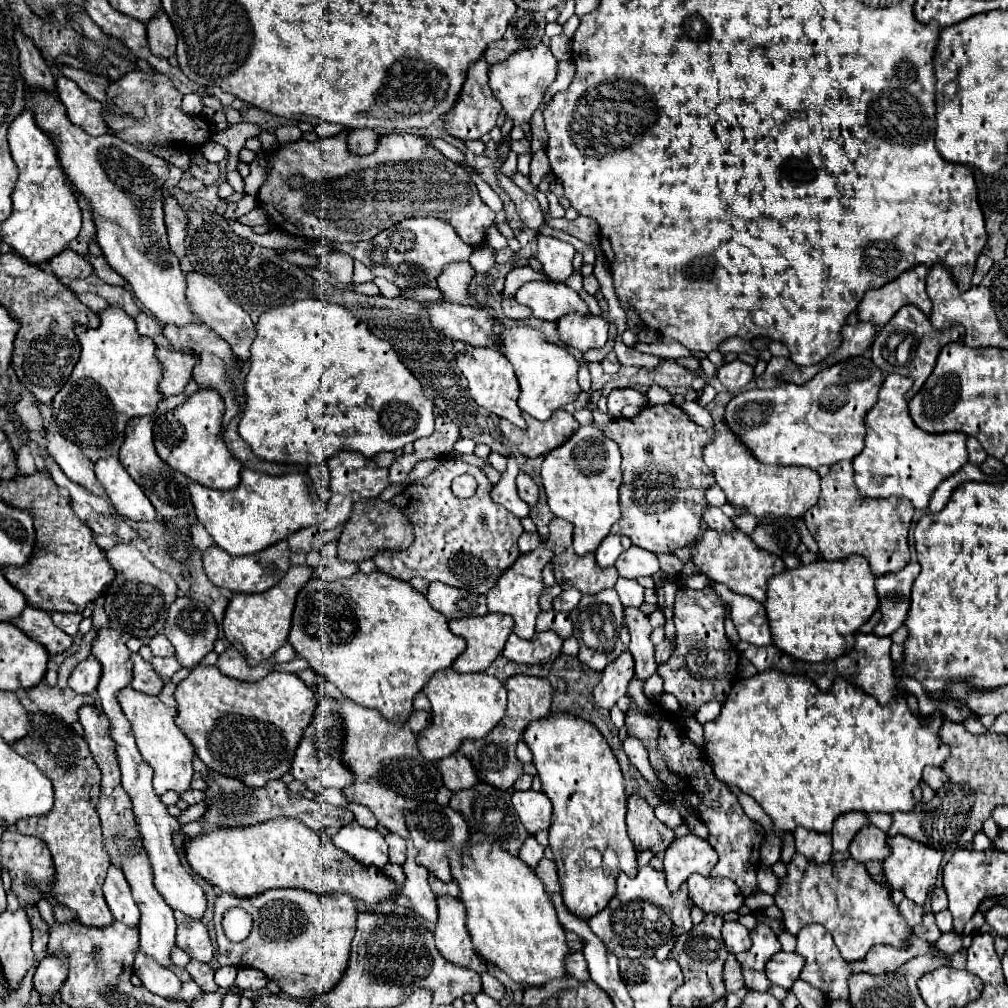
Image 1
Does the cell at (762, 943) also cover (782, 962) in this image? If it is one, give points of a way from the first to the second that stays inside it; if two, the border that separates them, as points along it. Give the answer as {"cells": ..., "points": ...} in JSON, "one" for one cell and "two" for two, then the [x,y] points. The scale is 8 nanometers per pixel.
{"cells":"two","points":[[773,986],[771,980],[767,977],[766,966],[767,963],[771,960],[771,957],[774,957],[775,953],[779,953],[779,951],[782,950]]}

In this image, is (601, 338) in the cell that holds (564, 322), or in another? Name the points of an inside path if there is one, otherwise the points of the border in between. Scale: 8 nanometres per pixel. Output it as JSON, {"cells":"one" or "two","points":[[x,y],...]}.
{"cells":"one","points":[[578,331],[596,324]]}

